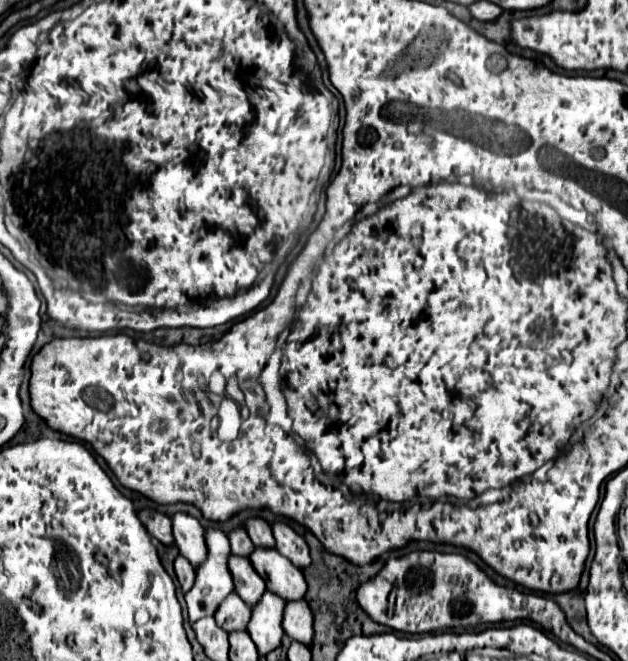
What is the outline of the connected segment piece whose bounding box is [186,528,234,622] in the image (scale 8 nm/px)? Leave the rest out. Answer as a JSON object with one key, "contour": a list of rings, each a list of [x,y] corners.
{"contour":[[[206,528],[204,532],[204,540],[206,540],[206,548],[208,548],[208,556],[206,560],[196,568],[196,582],[190,588],[190,592],[186,592],[186,604],[188,604],[188,616],[190,622],[196,622],[204,616],[212,616],[218,608],[218,604],[234,590],[232,584],[232,576],[228,572],[226,560],[230,556],[230,544],[226,534],[220,528]]]}

